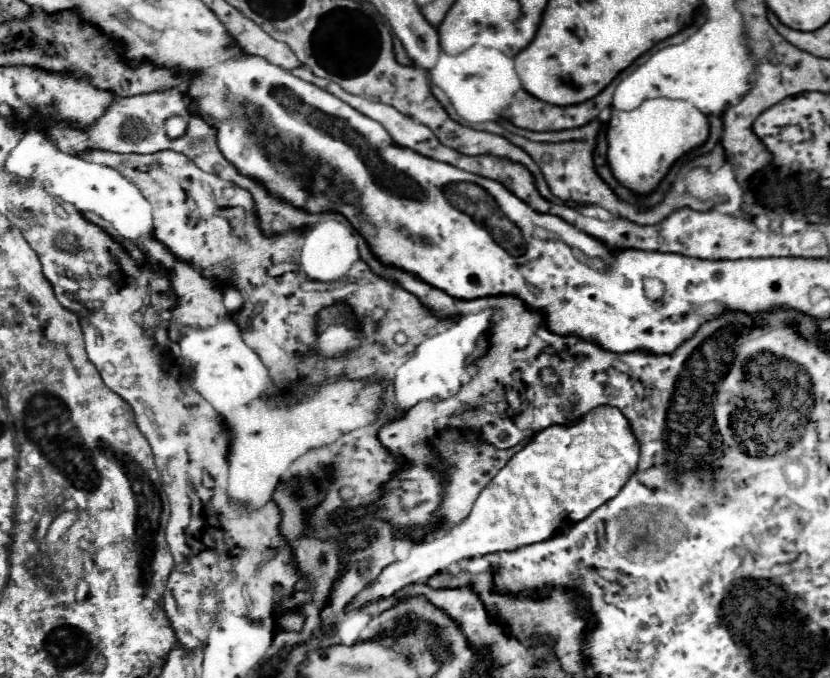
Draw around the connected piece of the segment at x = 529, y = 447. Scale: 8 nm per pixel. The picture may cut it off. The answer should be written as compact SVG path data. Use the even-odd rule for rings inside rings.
M597 406L573 424L553 424L539 430L483 488L473 510L461 524L441 530L429 542L413 544L409 556L387 566L349 608L361 608L371 600L387 598L411 582L427 580L447 570L459 560L517 550L559 534L617 496L637 470L637 462L639 440L615 406Z

